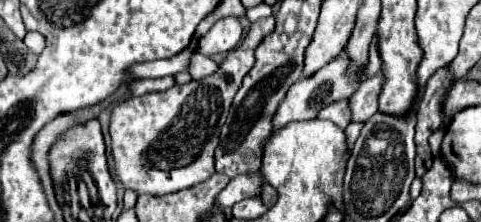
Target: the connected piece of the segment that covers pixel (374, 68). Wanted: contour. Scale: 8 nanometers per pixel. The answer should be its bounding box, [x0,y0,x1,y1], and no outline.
[366,36,382,79]

